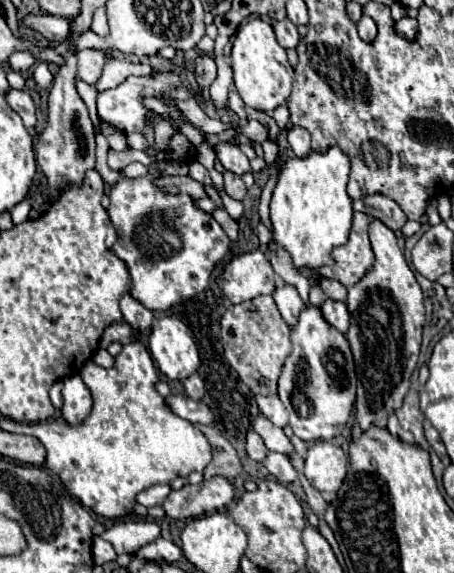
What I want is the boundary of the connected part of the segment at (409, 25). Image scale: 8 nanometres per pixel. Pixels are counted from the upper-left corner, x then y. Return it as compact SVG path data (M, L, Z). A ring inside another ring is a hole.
M402 17L400 21L394 23L396 33L398 33L400 37L404 37L404 39L414 39L414 37L416 37L416 27L418 27L416 19L410 19L410 17Z

